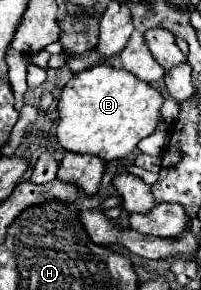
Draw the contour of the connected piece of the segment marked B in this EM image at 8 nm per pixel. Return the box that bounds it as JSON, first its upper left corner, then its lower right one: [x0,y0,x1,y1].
[56,65,162,161]

